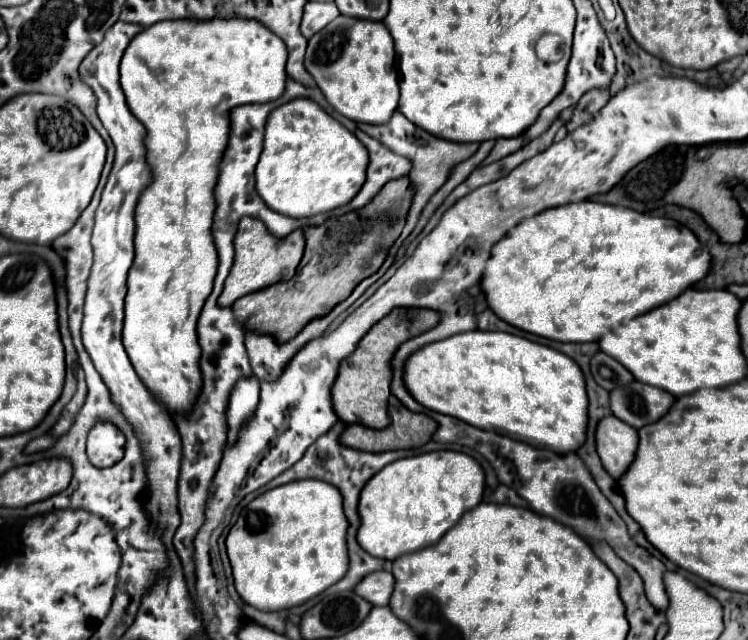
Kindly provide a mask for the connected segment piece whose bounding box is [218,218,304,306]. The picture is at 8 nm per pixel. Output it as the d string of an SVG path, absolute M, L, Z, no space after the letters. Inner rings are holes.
M242 218L238 232L234 236L234 248L236 248L234 264L224 282L224 290L218 298L220 306L232 306L238 298L242 298L250 292L258 292L258 290L278 284L282 280L290 280L302 260L304 236L302 236L302 230L296 230L286 238L274 238L268 232L268 228L264 226L264 222L260 222L256 218ZM292 258L294 258L294 268L286 268L284 262L290 262Z

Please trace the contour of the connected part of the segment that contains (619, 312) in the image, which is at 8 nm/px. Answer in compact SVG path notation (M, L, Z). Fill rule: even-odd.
M576 202L576 204L568 204L568 206L558 206L558 208L550 208L544 210L532 218L524 218L524 222L520 222L520 226L512 228L494 248L492 248L492 258L488 260L488 266L484 268L484 282L482 282L482 290L486 292L488 298L488 306L496 312L498 318L506 320L508 324L536 334L536 336L544 336L550 340L558 340L558 342L598 342L602 338L604 332L620 326L626 320L632 320L640 314L648 314L654 308L664 306L666 302L678 298L684 290L692 288L696 282L704 280L708 276L712 268L712 256L708 252L708 248L696 238L696 234L682 226L680 222L672 220L672 218L660 218L660 216L648 216L624 206L612 206L612 204L600 204L600 202Z

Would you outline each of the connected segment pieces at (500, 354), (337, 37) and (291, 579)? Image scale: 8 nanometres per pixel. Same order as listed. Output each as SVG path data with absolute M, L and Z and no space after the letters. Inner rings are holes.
M474 330L474 332L464 332L464 334L456 334L452 338L444 338L440 342L432 342L424 348L420 348L416 354L412 354L408 360L406 360L406 368L404 368L404 382L408 382L408 390L412 390L412 396L426 408L434 410L434 412L442 412L442 414L448 414L448 416L454 416L454 418L460 418L476 428L482 428L482 430L494 430L496 434L502 434L502 436L510 436L514 440L520 440L524 444L532 444L536 448L546 448L546 450L552 450L556 454L568 454L568 452L576 452L584 442L586 442L586 428L588 428L588 394L586 394L586 380L584 380L584 374L580 370L580 366L568 358L566 354L554 350L554 348L548 348L548 346L542 346L538 342L532 342L528 338L522 338L522 336L510 336L508 332L482 332L482 330Z
M348 16L334 18L324 30L316 32L308 40L304 66L316 80L328 104L338 114L354 122L384 124L398 108L398 68L394 40L382 22Z
M296 480L252 500L226 538L236 592L262 612L290 610L322 594L348 572L348 518L336 486L322 480Z

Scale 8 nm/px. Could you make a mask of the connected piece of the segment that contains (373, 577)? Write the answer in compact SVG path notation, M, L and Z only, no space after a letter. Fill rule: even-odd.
M386 570L368 574L354 588L356 594L360 594L362 598L368 598L368 602L372 602L374 606L388 606L392 590L394 590L394 576L392 576L392 572L386 572Z

